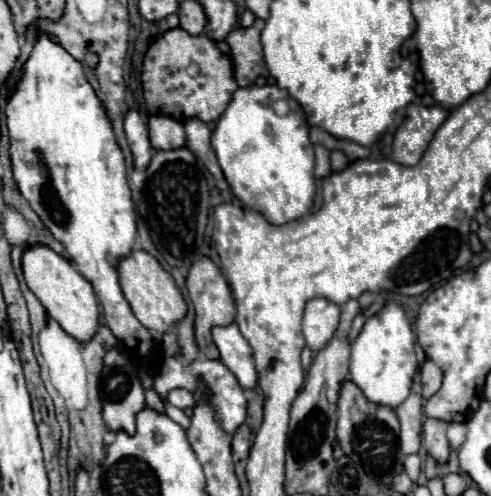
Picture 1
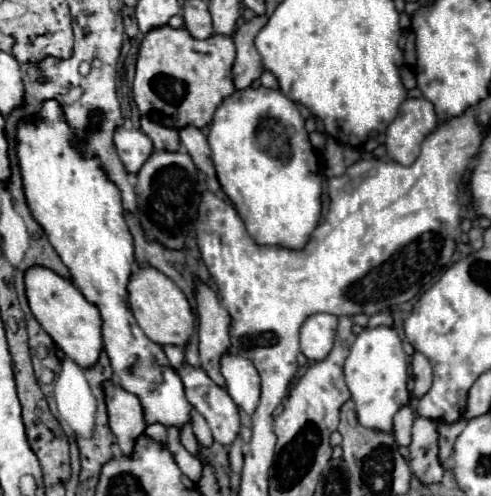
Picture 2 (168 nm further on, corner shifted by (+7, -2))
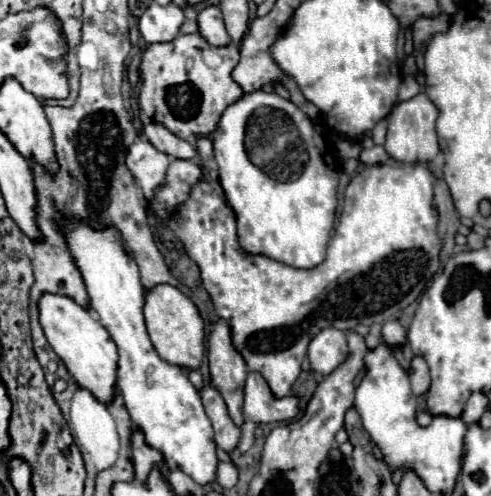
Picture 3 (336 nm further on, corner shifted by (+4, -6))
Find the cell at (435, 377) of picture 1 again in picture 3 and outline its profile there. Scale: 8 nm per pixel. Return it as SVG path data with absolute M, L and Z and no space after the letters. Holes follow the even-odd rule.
M414 356L414 360L412 360L410 382L412 382L412 390L416 396L426 394L430 388L430 368L428 368L426 360L420 356Z

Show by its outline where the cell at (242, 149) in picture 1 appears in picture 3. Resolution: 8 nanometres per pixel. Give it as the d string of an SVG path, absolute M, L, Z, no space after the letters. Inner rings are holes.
M256 90L230 104L212 132L220 184L238 220L240 246L294 268L314 268L324 260L336 212L338 170L326 162L326 140L312 128L310 118L290 100Z

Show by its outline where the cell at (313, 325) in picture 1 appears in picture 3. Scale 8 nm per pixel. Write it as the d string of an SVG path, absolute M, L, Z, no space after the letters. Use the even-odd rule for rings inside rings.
M322 328L308 344L308 360L312 364L312 370L322 376L340 366L344 362L344 356L348 356L346 332L338 328Z

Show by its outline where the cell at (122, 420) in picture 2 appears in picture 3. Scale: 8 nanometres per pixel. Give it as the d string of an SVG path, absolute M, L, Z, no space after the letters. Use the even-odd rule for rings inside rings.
M134 428L132 430L132 438L130 438L130 448L132 448L132 464L134 464L134 474L138 480L146 480L148 478L148 472L156 466L160 468L160 472L164 476L168 476L168 468L166 468L166 462L164 462L164 456L150 448L146 442L144 442L144 434L140 432L140 428Z

